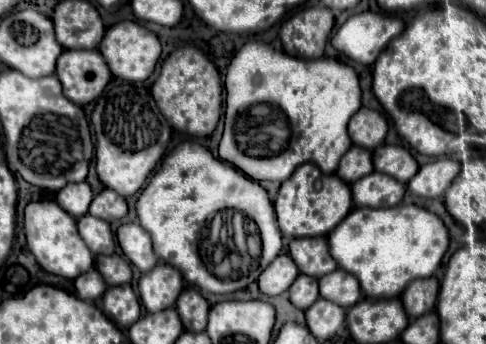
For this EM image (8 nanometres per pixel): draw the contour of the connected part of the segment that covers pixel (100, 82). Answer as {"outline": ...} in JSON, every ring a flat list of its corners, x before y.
{"outline":[[65,50,57,60,63,94,77,106,93,102,111,80,111,72,97,50]]}

